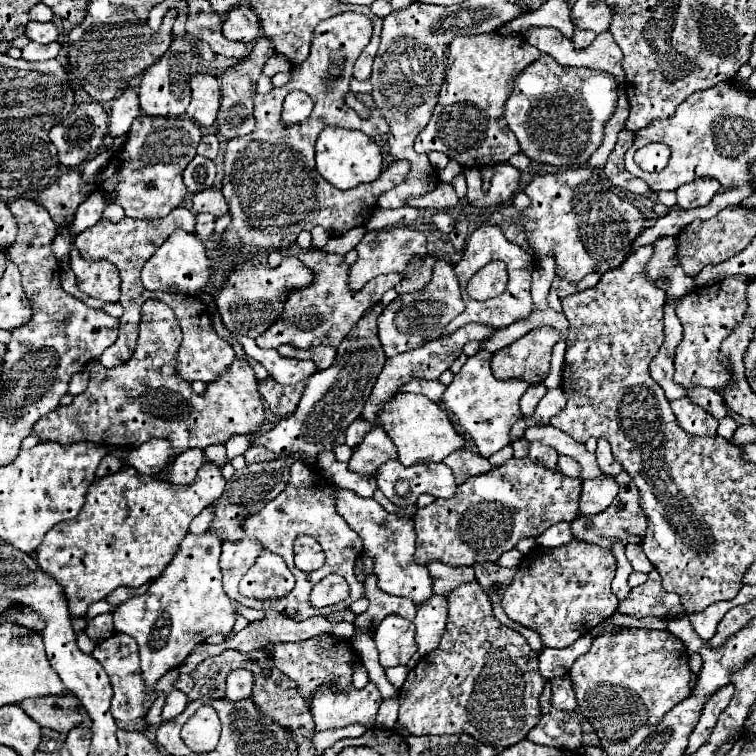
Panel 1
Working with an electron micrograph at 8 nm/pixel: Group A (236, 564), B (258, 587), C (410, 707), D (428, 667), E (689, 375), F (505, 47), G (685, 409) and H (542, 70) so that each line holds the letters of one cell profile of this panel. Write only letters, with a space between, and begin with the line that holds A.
A
B
C D
E
F
G
H

